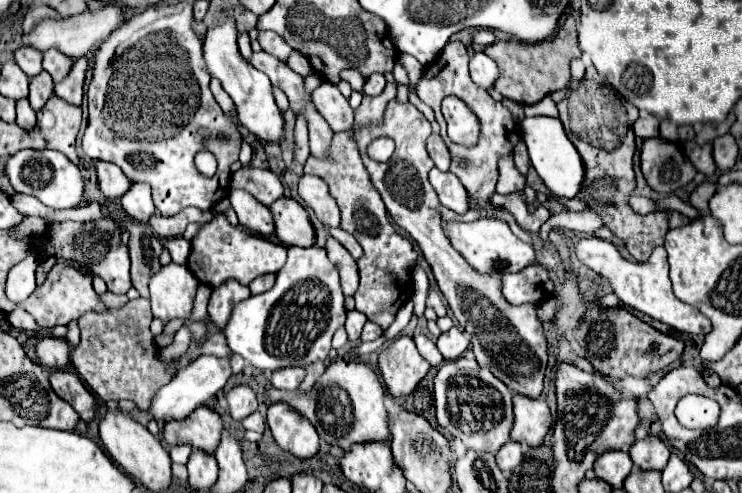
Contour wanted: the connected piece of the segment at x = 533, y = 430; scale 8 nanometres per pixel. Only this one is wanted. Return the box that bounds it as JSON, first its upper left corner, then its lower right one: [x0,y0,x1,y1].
[511,396,551,448]

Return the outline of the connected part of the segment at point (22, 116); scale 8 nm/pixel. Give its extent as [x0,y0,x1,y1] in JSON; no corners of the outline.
[17,100,35,130]

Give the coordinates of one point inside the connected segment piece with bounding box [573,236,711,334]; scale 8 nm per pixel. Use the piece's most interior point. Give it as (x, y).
(645, 286)

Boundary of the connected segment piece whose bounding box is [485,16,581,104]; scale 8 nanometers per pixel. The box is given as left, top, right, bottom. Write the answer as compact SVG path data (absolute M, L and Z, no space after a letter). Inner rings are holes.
M569 16L553 40L545 40L539 44L521 44L517 40L495 42L485 48L485 54L491 60L495 60L501 68L501 82L495 82L495 90L499 94L503 94L505 98L515 100L519 104L537 104L547 94L553 94L567 86L567 82L571 78L569 64L573 58L581 58L575 20L573 20L573 16Z

